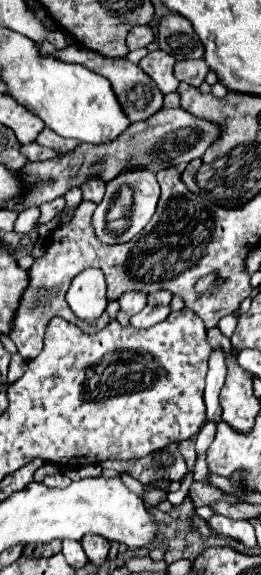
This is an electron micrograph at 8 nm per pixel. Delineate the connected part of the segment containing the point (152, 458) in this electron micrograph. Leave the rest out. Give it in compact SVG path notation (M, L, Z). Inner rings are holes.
M170 443L166 449L148 453L142 459L132 459L132 461L104 461L100 463L102 469L114 469L118 473L128 473L140 483L148 485L156 479L170 479L170 481L180 481L184 477L186 461L178 449L178 443Z

